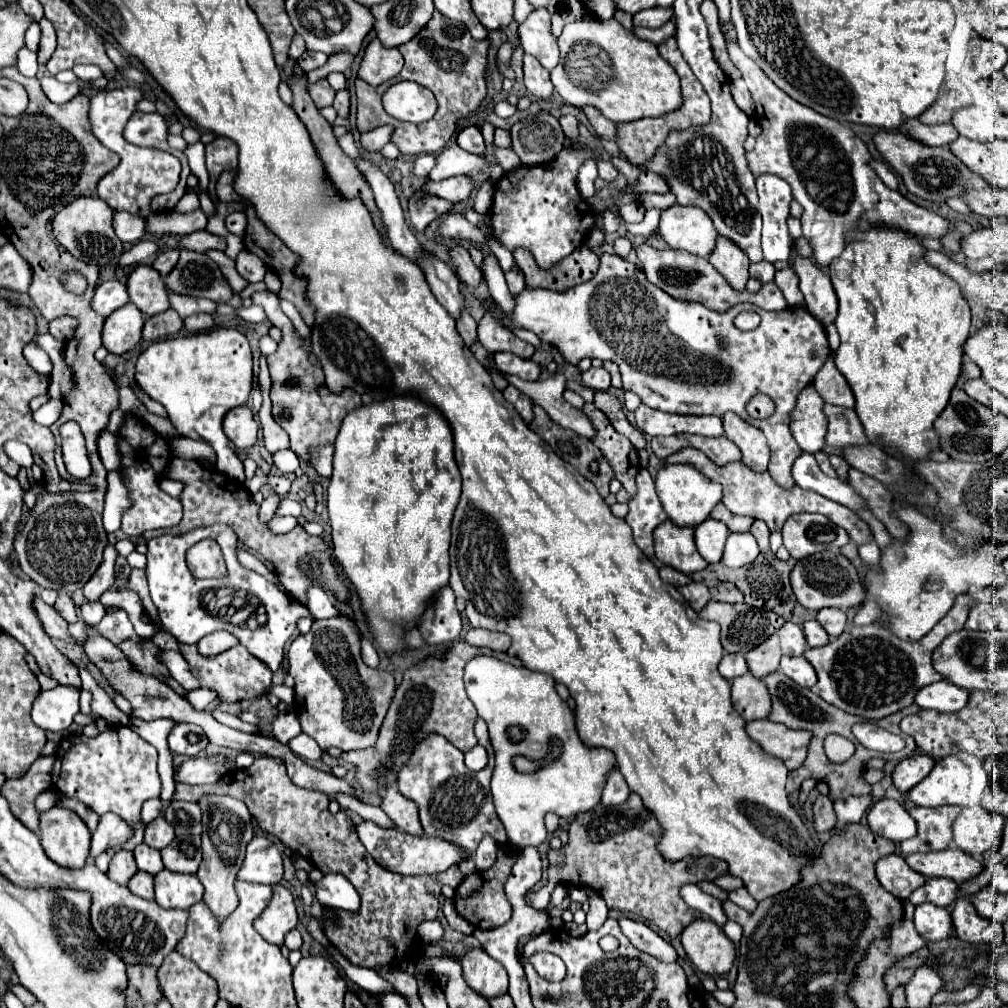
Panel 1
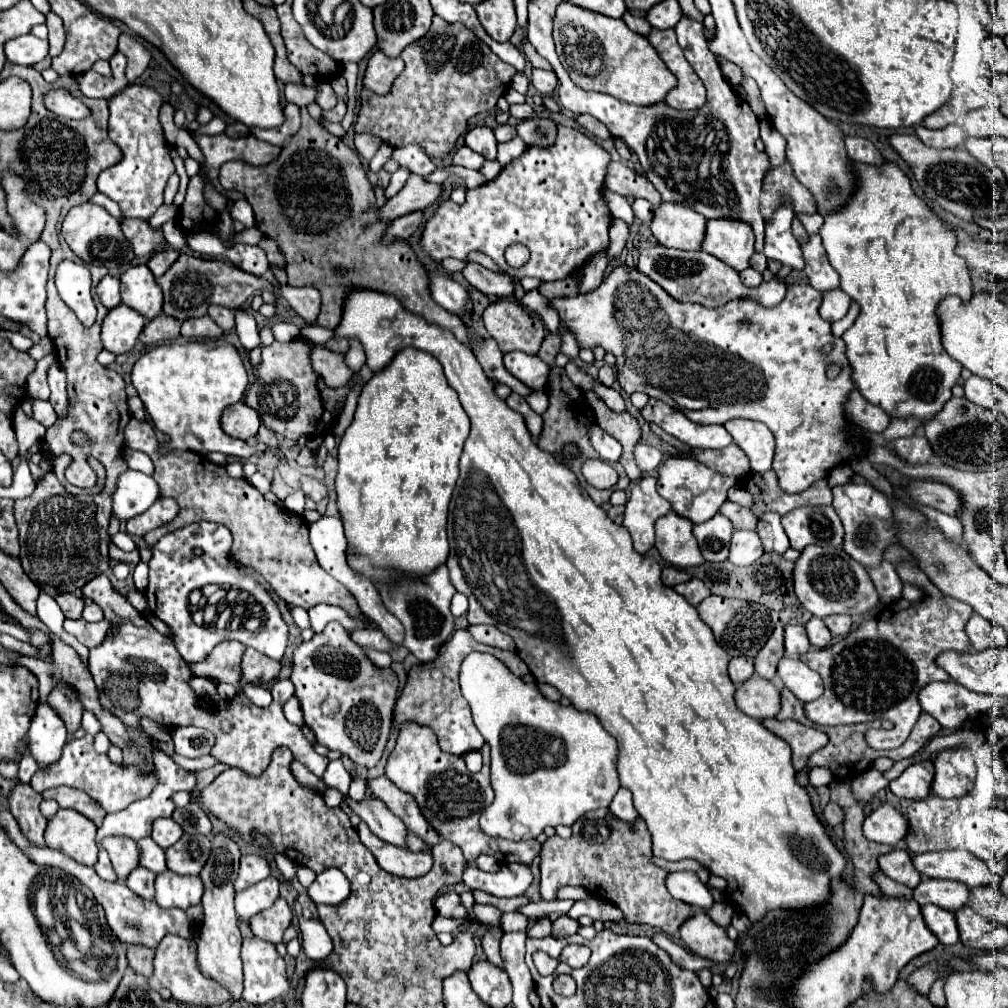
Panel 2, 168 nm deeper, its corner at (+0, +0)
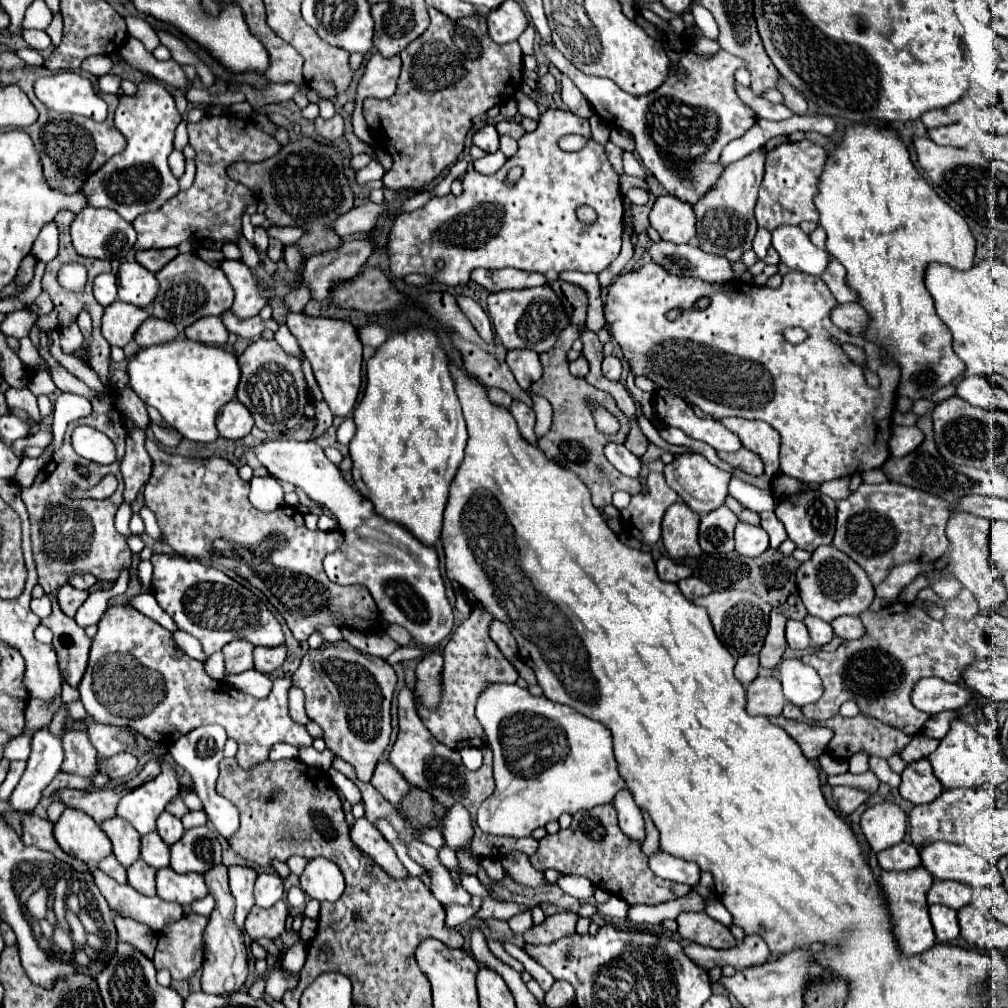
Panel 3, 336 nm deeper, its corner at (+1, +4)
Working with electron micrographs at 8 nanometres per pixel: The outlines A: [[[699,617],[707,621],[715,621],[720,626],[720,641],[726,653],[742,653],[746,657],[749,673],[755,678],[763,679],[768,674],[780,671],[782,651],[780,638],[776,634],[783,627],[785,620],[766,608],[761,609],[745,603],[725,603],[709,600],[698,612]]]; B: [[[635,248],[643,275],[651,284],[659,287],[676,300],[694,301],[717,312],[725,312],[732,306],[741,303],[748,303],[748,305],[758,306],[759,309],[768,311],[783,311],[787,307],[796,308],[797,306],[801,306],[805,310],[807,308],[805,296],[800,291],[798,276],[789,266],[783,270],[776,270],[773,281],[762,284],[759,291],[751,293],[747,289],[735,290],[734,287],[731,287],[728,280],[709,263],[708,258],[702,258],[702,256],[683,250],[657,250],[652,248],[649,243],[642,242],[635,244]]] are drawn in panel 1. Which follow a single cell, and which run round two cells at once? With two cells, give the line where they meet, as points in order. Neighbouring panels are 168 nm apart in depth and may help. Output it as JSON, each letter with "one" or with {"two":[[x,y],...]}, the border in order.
{"A":{"two":[[775,634],[772,633],[764,641],[751,649],[746,656]]},"B":{"two":[[772,281],[782,293],[788,306]]}}

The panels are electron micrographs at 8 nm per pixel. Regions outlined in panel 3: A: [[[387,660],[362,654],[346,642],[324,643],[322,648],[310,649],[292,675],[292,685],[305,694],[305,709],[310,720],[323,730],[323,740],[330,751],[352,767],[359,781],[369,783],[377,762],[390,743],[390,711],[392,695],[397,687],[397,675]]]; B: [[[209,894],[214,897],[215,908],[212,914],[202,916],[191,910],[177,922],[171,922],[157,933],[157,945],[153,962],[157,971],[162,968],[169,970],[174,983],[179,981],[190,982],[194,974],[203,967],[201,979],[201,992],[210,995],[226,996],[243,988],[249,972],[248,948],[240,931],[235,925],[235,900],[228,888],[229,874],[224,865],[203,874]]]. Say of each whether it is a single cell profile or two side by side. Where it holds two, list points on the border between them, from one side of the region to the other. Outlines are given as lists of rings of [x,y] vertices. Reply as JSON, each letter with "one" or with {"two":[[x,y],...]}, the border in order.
{"A":"one","B":{"two":[[209,917],[202,931],[204,943],[202,966]]}}

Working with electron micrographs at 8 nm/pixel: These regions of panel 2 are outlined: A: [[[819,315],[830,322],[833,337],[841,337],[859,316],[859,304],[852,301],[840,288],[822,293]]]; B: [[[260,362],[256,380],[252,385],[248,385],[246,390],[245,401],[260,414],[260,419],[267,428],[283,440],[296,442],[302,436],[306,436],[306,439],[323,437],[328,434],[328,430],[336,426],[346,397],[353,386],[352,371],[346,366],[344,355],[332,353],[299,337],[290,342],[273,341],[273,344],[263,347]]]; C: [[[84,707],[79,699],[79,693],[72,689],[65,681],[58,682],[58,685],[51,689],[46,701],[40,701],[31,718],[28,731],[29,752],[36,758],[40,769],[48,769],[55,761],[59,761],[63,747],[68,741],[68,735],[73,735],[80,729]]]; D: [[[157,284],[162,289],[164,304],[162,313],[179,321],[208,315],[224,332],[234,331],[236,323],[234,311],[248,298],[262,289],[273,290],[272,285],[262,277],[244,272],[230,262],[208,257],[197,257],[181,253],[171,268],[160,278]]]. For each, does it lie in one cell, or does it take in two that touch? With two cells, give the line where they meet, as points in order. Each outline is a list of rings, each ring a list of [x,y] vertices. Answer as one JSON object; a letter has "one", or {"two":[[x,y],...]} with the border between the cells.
{"A":{"two":[[852,301],[846,313],[840,319],[830,323]]},"B":{"two":[[315,346],[310,353],[310,363],[323,381],[328,386],[351,383]]},"C":{"two":[[46,700],[62,720],[68,734]]},"D":{"two":[[233,311],[229,307],[211,304],[206,310],[207,314]]}}

